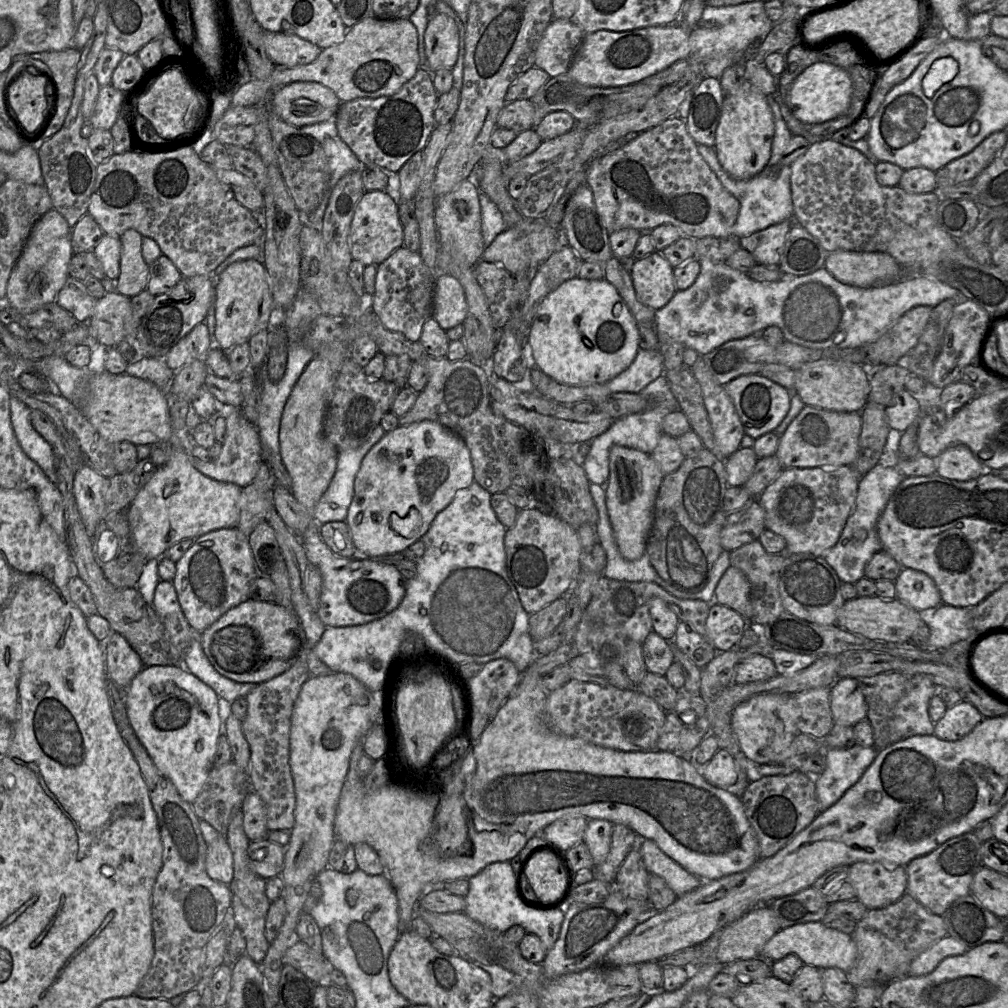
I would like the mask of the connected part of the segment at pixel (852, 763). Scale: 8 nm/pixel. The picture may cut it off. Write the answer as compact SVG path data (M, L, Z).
M855 744L848 749L825 748L826 767L815 778L820 813L834 805L875 760L879 749Z

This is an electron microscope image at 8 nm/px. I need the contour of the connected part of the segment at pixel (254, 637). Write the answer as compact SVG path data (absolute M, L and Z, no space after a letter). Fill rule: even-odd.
M247 600L200 633L200 643L212 666L222 676L239 683L260 684L287 671L302 652L306 639L291 608Z

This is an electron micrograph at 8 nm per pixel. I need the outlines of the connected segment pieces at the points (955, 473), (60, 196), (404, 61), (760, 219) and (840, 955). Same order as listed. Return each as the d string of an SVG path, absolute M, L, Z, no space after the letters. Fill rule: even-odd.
M963 444L947 448L935 460L936 474L951 480L968 481L993 472L979 463Z
M98 1L96 13L92 18L94 25L91 36L80 49L73 98L64 123L53 136L37 144L43 182L51 197L52 207L65 218L70 228L87 214L96 180L97 165L88 151L88 138L94 129L83 116L82 100L85 80L92 73L100 52L106 47L107 18L105 1Z
M372 15L349 28L342 43L322 49L319 56L309 64L294 67L275 65L266 79L239 79L239 87L231 95L231 106L262 105L273 91L292 82L318 82L330 88L341 103L358 98L392 96L414 77L420 67L422 66L418 54L418 33L413 23L406 18L381 19Z
M768 96L774 121L774 136L771 146L771 155L768 163L762 171L748 179L736 179L730 176L721 166L717 159L714 147L697 144L697 151L715 173L723 187L729 191L740 203L736 222L732 228L732 236L740 239L754 232L763 230L771 225L789 219L797 224L793 215L793 202L791 197L791 167L783 164L784 151L791 141L792 133L788 129L778 104L776 96Z
M813 921L780 929L766 942L760 957L772 963L789 954L795 954L804 964L819 969L838 968L848 973L856 961L857 946L852 935L829 928L821 921Z

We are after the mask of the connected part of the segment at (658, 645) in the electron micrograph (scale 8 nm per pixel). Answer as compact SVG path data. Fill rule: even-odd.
M652 631L643 643L643 658L647 671L665 676L669 666L674 662L672 641L668 642Z

